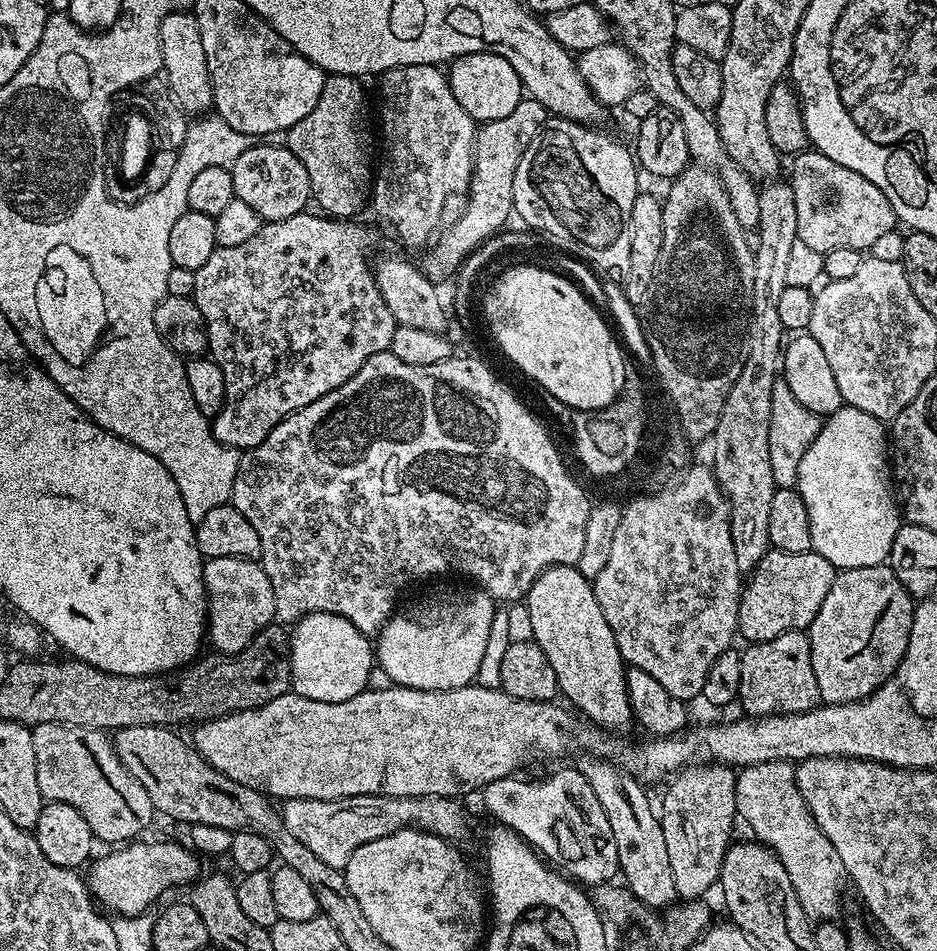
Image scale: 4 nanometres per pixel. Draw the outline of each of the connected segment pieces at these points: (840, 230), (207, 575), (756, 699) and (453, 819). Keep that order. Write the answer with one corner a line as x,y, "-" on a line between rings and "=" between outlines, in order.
815,150
795,153
792,164
790,183
794,190
794,210
798,210
798,238
810,246
810,249
821,253
830,250
870,250
882,234
893,231
897,227
896,212
890,206
886,194
874,186
862,174
850,170
846,166
838,166
826,154
=
214,558
204,561
204,588
208,591
208,626
207,639
217,653
234,656
259,634
267,624
273,623
276,607
274,606
274,586
266,578
266,570
256,560
246,558
=
807,631
778,634
770,642
748,644
745,649
740,658
742,682
738,704
748,711
745,713
749,717
789,716
809,712
821,703
818,678
814,678
814,666
810,662
=
347,796
346,798
338,798
337,800
285,800
282,804
282,815
284,817
286,830
290,830
290,834
294,834
294,838
298,838
298,842
304,843
315,856
322,858
322,862
326,862
326,866
334,866
335,868
343,870
350,862
350,854
354,854
354,850
358,850
358,846
366,846
366,842
374,842
374,838
386,838
386,834
394,834
403,828
416,828
420,832
429,832
449,842
460,842
460,839
468,832
468,816
464,813
464,808
460,804
463,803
461,803
459,799
450,796
419,796
418,798
398,798
397,796

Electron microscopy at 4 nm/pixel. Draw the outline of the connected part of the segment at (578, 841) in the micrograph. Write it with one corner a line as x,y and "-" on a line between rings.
579,767
560,768
553,776
540,781
516,779
520,778
515,775
498,778
498,782
490,782
482,789
484,808
496,819
493,821
497,825
513,828
545,861
551,862
581,885
595,886
615,881
620,871
620,863
618,850
614,847
614,833
610,830
610,821
607,820
594,790
590,790
590,782
586,782

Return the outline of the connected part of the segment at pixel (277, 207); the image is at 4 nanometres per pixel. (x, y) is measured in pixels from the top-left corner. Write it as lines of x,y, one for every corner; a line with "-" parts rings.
267,142
253,143
246,154
240,155
230,165
230,171
234,178
236,199
258,210
261,221
285,220
309,207
312,187
306,166
298,162
287,146
279,148

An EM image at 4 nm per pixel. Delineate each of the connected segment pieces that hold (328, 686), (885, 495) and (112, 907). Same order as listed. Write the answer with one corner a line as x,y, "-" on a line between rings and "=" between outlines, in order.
308,612
296,621
290,632
292,642
292,686
291,691
302,698
314,698
314,702
346,702
369,687
368,679
374,672
374,644
364,636
354,622
333,612
=
841,406
839,410
827,417
820,425
818,438
814,438
814,442
810,442
810,450
806,450
806,454
802,454
802,463
798,466
795,489
802,494
802,502
806,502
806,514
810,514
812,551
822,554
822,558
826,558
826,562
830,562
838,570
843,570
845,568
874,566
887,561
890,546
894,546
894,534
898,534
902,523
902,512
898,507
897,497
894,495
894,477
890,471
890,440
886,435
886,428
881,420
866,414
866,410
858,410
847,406
=
156,840
153,844
140,843
144,842
128,842
113,847
105,856
97,855
86,868
86,883
93,901
101,909
109,908
104,910
116,916
147,913
148,907
163,892
170,891
172,887
180,888
183,884
191,885
202,872
201,857
183,843
171,844
168,840

